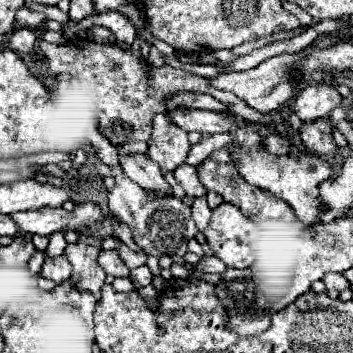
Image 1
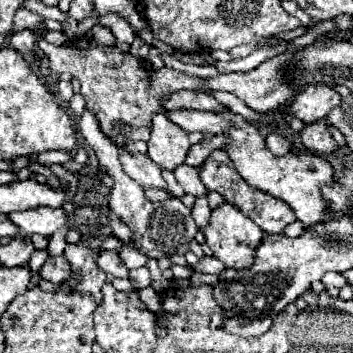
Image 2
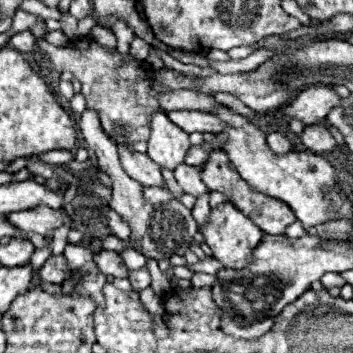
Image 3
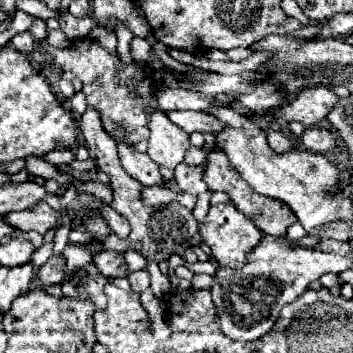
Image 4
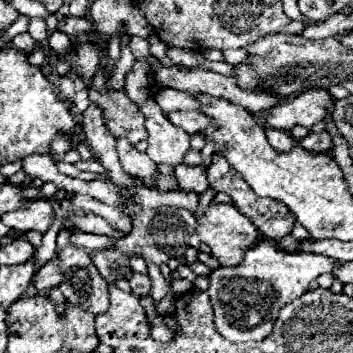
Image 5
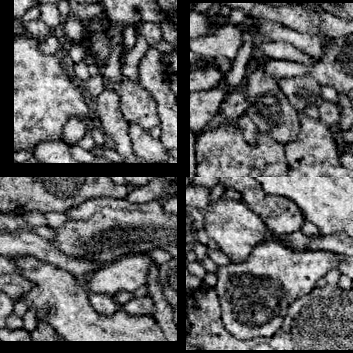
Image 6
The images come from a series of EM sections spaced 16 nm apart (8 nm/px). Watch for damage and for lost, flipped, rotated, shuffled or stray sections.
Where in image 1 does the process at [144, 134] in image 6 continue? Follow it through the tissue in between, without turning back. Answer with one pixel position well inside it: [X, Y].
[138, 167]

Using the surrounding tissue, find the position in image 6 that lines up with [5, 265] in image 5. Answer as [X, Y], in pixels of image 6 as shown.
[194, 91]

